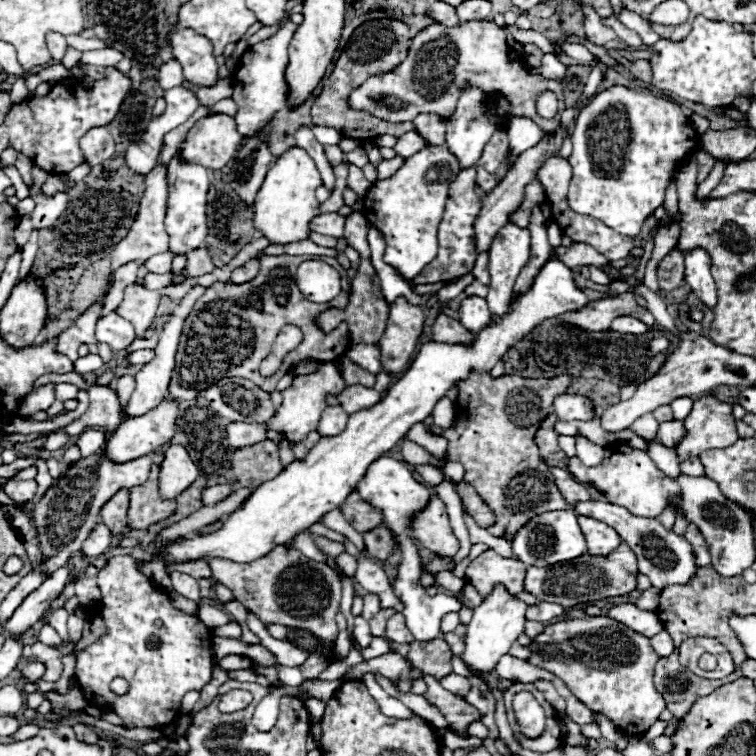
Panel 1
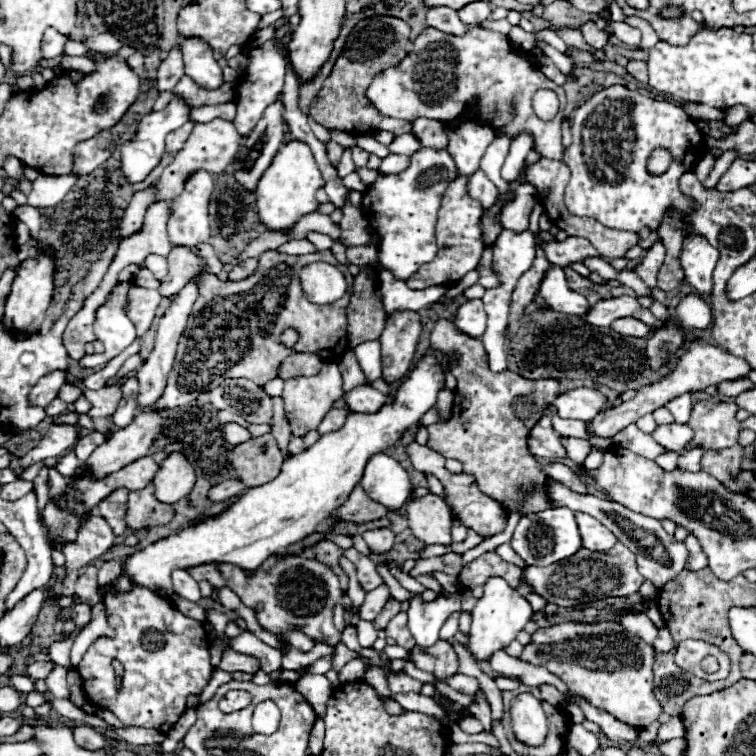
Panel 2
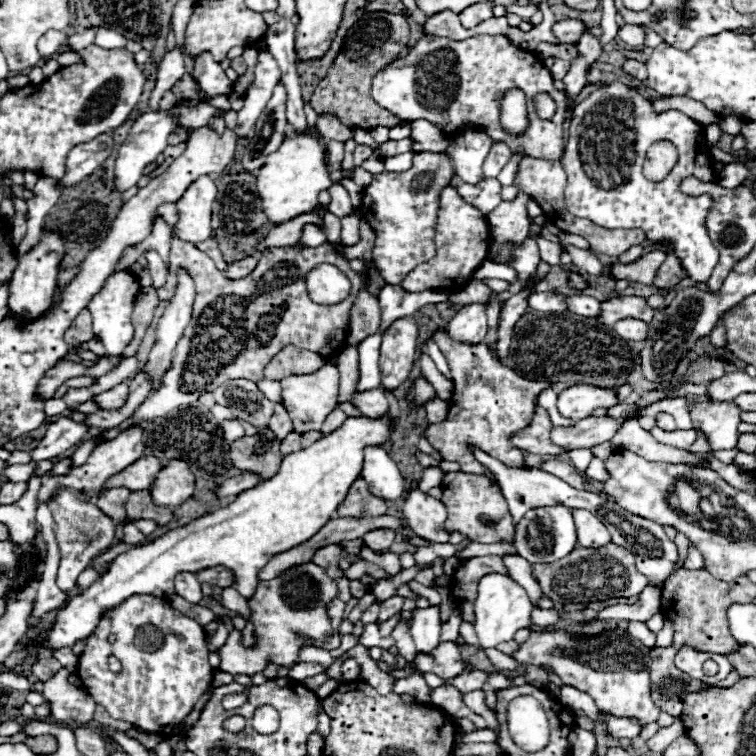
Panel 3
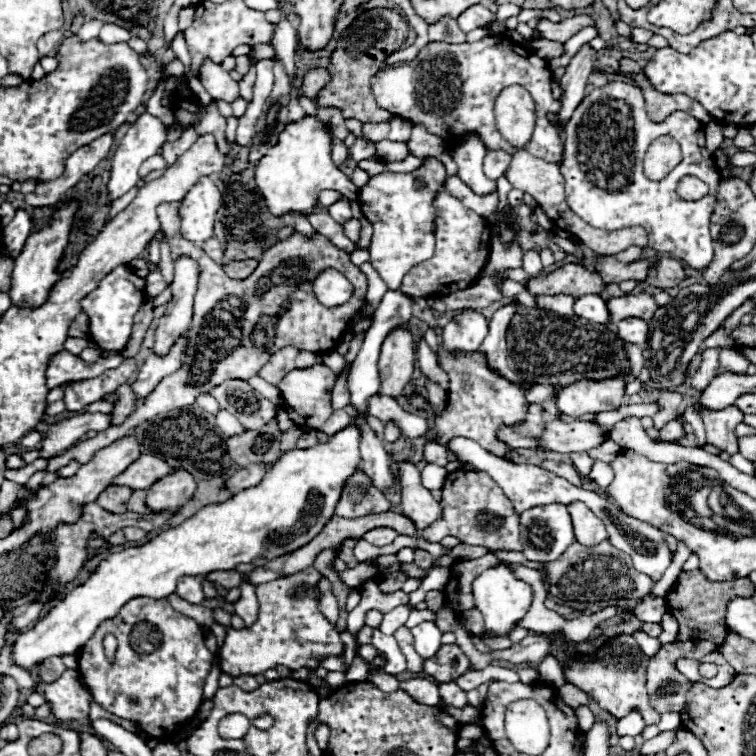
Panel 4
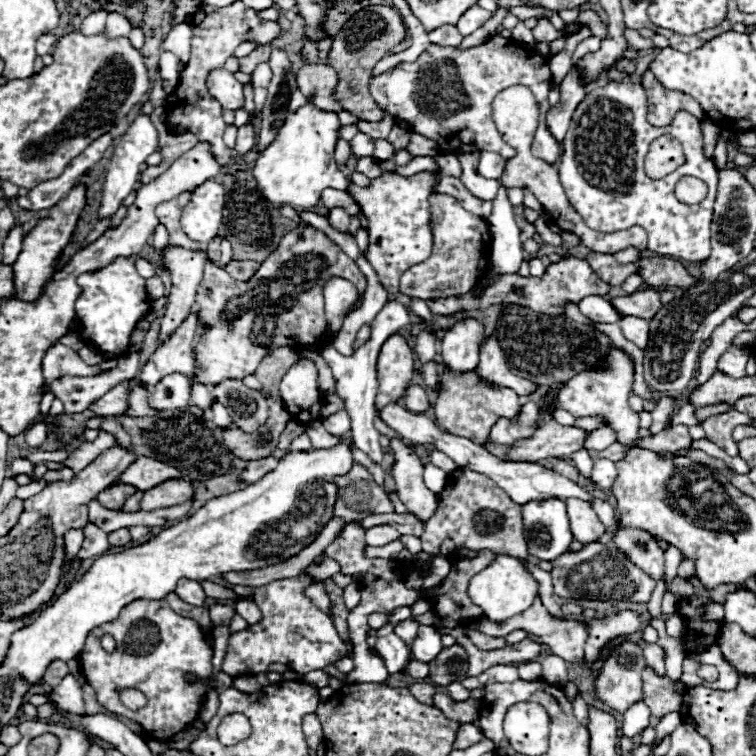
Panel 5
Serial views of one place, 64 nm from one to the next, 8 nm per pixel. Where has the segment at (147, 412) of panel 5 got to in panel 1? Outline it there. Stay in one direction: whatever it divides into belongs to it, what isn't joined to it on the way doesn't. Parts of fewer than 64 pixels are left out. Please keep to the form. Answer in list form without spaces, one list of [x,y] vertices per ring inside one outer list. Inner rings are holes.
[[[70,372],[70,374],[46,374],[46,376],[40,376],[34,384],[34,388],[38,386],[44,386],[52,380],[58,380],[58,382],[70,382],[78,388],[84,388],[90,396],[90,408],[86,410],[86,414],[82,418],[74,420],[71,424],[63,427],[63,430],[69,436],[77,436],[81,434],[86,426],[96,426],[96,428],[102,428],[106,434],[112,434],[120,420],[118,420],[118,414],[120,414],[120,404],[118,404],[118,394],[116,390],[112,388],[106,388],[106,386],[90,386],[82,380],[80,374],[76,372]]]

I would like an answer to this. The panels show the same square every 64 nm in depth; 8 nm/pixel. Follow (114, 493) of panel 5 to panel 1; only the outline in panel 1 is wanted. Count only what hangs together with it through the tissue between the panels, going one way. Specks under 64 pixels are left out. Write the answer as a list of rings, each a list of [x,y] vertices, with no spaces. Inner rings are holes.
[[[120,490],[120,494],[114,494],[100,510],[100,518],[112,534],[122,534],[128,526],[128,496],[128,490]]]

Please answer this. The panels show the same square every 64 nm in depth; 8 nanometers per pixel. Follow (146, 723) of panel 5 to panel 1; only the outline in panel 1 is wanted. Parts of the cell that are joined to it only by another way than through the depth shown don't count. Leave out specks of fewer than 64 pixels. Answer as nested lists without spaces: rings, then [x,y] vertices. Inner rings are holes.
[[[116,556],[116,558],[110,558],[110,560],[106,562],[106,566],[98,572],[98,586],[100,586],[102,598],[100,598],[98,606],[94,608],[94,612],[98,612],[98,614],[106,620],[108,634],[100,636],[94,644],[90,644],[88,648],[84,648],[84,650],[78,654],[74,676],[76,676],[76,680],[78,680],[78,684],[80,684],[80,688],[82,688],[82,694],[84,694],[86,702],[98,704],[98,706],[108,704],[108,708],[122,718],[122,722],[124,722],[126,728],[134,728],[134,726],[162,728],[164,724],[168,724],[168,722],[172,722],[172,720],[176,720],[176,718],[180,716],[180,704],[182,704],[182,698],[184,698],[184,694],[186,694],[188,690],[202,690],[202,688],[208,684],[208,680],[210,680],[210,676],[212,676],[212,668],[214,668],[214,662],[212,662],[212,634],[210,634],[210,630],[206,628],[206,624],[204,624],[202,620],[198,620],[196,616],[188,616],[188,614],[184,614],[182,610],[174,608],[172,602],[170,602],[170,598],[168,598],[164,592],[160,592],[158,588],[154,588],[152,584],[148,584],[146,576],[142,576],[136,566],[138,566],[138,560],[136,560],[136,558],[132,558],[132,556]],[[118,676],[124,678],[124,680],[130,684],[130,690],[128,690],[128,694],[124,694],[124,696],[116,696],[116,694],[110,690],[110,682],[112,682],[114,678],[118,678]]]

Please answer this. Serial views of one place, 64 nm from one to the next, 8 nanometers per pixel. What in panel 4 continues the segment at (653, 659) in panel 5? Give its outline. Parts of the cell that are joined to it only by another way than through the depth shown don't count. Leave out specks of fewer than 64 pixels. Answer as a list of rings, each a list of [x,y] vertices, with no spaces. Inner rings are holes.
[[[638,630],[638,632],[634,634],[634,638],[636,638],[636,642],[640,642],[640,648],[644,650],[644,654],[648,654],[648,658],[654,658],[654,656],[658,654],[660,646],[662,646],[656,638],[650,638],[650,636],[644,634],[642,630]]]

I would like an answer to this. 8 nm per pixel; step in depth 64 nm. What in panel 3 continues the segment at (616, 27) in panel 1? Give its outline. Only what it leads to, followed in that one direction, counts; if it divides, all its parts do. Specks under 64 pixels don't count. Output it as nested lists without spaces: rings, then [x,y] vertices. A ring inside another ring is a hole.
[[[626,24],[622,30],[618,30],[618,38],[622,42],[626,42],[628,46],[642,46],[644,44],[644,30],[640,26],[632,26],[632,24]]]

